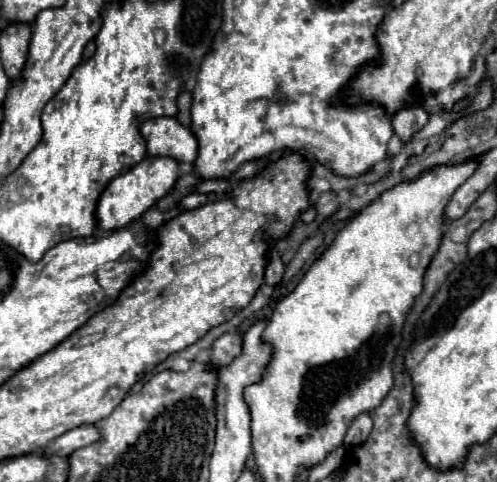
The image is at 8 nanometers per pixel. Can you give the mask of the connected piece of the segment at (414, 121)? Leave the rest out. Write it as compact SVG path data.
M405 108L393 116L393 130L401 142L409 142L427 124L429 116L419 108Z

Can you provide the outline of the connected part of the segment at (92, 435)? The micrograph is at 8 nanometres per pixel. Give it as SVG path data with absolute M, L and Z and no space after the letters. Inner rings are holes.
M79 426L79 428L73 428L69 432L65 432L63 436L55 438L45 450L43 454L45 456L51 456L51 454L59 454L59 456L69 456L71 452L87 446L87 444L95 444L99 440L99 428L97 426Z

